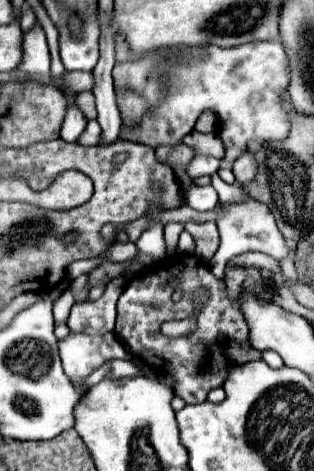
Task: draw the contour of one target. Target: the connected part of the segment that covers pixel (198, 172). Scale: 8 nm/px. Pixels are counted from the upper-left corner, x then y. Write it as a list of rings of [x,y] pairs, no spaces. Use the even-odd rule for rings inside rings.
[[[196,156],[192,158],[190,166],[188,166],[188,174],[190,178],[198,178],[198,176],[212,176],[216,174],[220,168],[220,160],[212,158],[212,156]]]

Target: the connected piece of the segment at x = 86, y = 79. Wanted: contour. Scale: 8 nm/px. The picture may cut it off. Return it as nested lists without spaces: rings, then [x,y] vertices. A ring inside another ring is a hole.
[[[66,72],[64,74],[64,86],[72,92],[92,90],[92,86],[94,86],[92,72]]]

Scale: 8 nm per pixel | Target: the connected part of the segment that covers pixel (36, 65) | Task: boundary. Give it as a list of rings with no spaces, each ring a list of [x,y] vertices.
[[[34,24],[34,28],[24,34],[24,58],[20,72],[24,72],[32,82],[40,82],[40,84],[52,82],[50,52],[46,44],[46,34],[40,24]]]

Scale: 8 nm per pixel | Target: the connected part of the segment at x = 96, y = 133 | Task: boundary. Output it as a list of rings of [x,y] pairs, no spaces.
[[[98,120],[88,122],[88,126],[86,126],[86,130],[84,130],[84,134],[80,136],[78,142],[84,144],[84,146],[96,146],[100,142],[100,124],[98,124]]]

